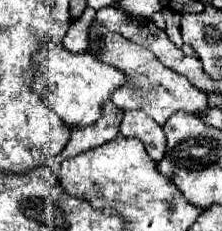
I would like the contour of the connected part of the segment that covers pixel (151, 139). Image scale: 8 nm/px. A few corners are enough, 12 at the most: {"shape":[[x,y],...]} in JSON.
{"shape":[[126,110],[120,134],[138,138],[158,162],[166,152],[162,126],[142,110]]}

